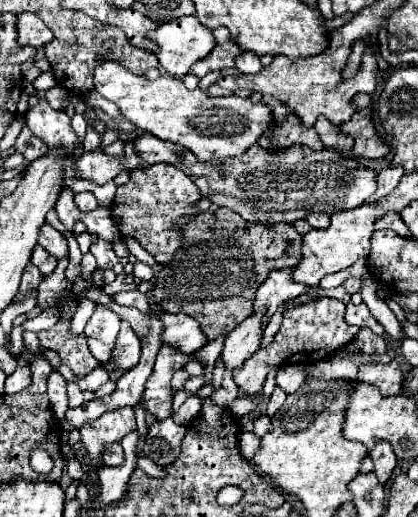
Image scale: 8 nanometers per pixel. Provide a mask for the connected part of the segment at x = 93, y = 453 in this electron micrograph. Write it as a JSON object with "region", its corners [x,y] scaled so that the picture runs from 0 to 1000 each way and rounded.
{"region":[[[287,789],[244,801],[234,812],[191,828],[196,867],[225,897],[244,897],[249,867],[287,855],[306,836],[325,832],[321,789]]]}

